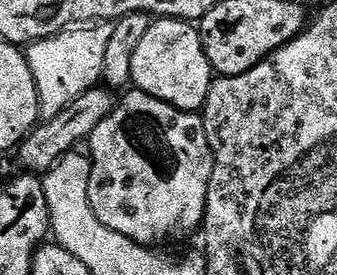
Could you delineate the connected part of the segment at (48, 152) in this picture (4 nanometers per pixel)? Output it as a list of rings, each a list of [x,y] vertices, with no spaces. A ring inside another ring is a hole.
[[[96,86],[85,94],[81,94],[81,98],[69,102],[69,106],[65,106],[65,110],[61,110],[61,114],[57,114],[57,118],[49,118],[36,124],[31,129],[31,133],[20,142],[17,149],[19,164],[23,167],[20,169],[31,174],[46,174],[66,152],[78,149],[82,140],[84,143],[91,137],[93,130],[97,130],[97,126],[101,126],[101,122],[105,122],[105,118],[109,118],[116,103],[117,96],[112,89],[106,86]]]

